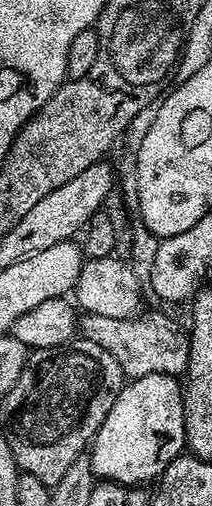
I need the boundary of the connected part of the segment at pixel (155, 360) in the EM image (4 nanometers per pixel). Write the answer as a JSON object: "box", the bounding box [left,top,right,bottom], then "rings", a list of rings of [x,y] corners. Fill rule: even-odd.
{"box":[81,312,191,378],"rings":[[[159,312],[140,314],[131,318],[109,318],[105,314],[87,314],[81,320],[82,339],[109,350],[121,366],[124,377],[134,378],[145,374],[169,374],[182,377],[187,370],[191,342],[186,331],[183,332],[167,316]]]}

